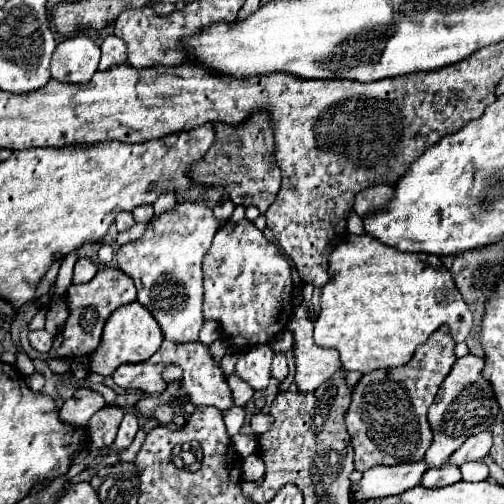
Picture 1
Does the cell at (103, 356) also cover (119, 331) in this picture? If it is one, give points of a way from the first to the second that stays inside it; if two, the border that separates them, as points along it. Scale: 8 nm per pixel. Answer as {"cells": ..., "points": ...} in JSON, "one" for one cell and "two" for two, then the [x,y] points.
{"cells":"one","points":[[109,342]]}

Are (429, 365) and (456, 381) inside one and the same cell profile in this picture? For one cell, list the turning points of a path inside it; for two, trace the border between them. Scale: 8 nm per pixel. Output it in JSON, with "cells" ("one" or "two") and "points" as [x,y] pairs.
{"cells":"two","points":[[425,455],[429,446],[433,443],[433,433],[427,414],[431,404],[435,401],[440,385],[449,375],[456,359]]}

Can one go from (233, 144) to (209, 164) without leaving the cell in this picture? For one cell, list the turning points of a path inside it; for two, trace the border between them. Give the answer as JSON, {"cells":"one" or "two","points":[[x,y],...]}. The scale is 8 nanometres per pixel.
{"cells":"one","points":[[217,150]]}

